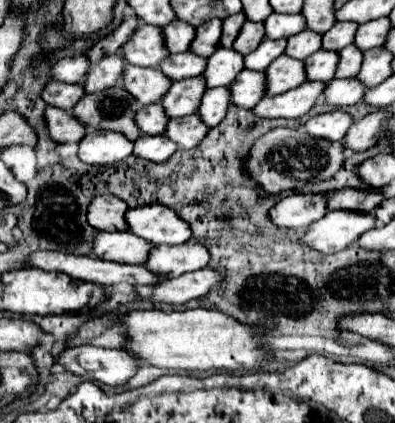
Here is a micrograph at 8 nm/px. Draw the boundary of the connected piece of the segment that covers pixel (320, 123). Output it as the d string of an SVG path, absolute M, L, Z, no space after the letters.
M340 109L316 115L304 123L308 135L314 135L314 139L330 139L330 141L342 141L346 131L352 125L352 117Z

